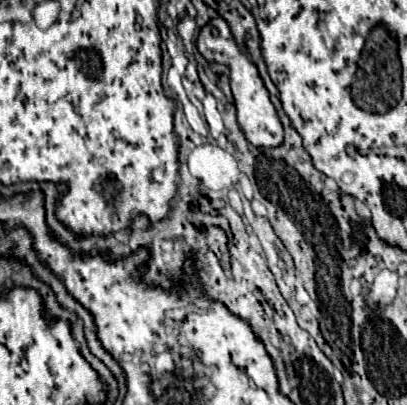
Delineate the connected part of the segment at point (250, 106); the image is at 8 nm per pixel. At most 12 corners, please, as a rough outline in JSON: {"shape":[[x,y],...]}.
{"shape":[[227,22],[201,28],[197,49],[231,68],[237,120],[253,146],[279,146],[283,126]]}

